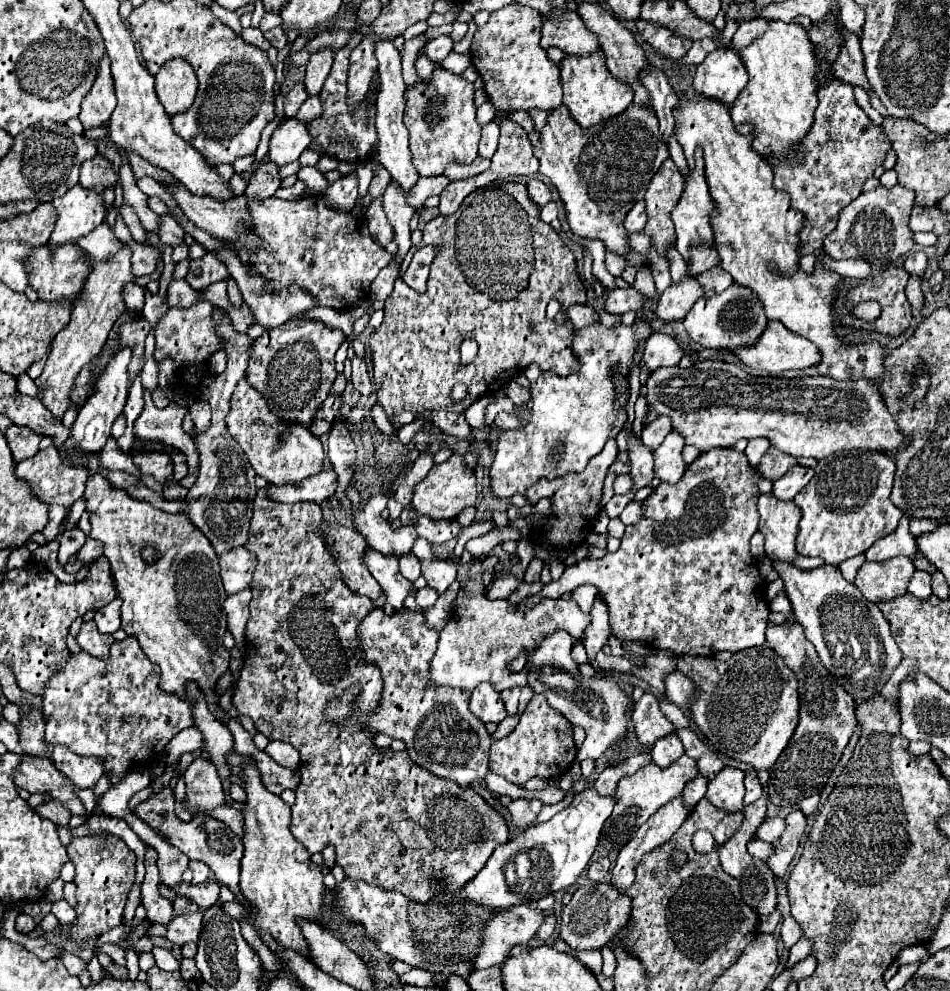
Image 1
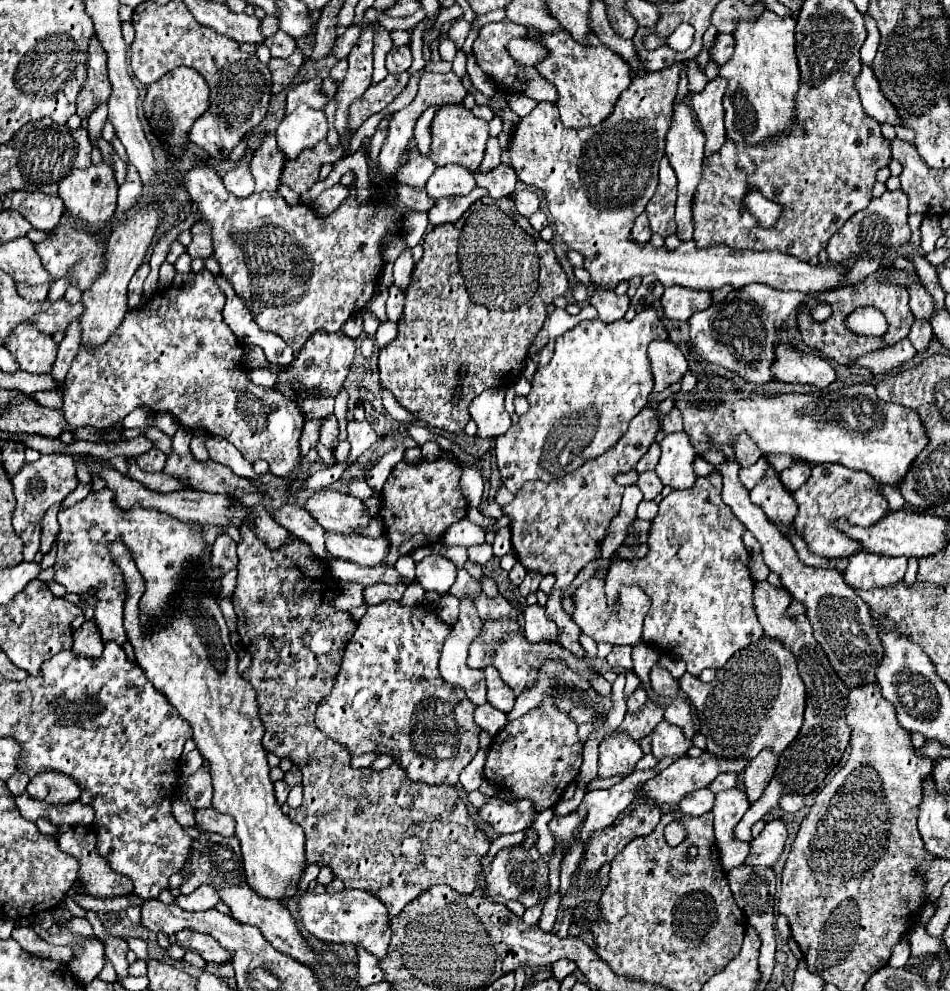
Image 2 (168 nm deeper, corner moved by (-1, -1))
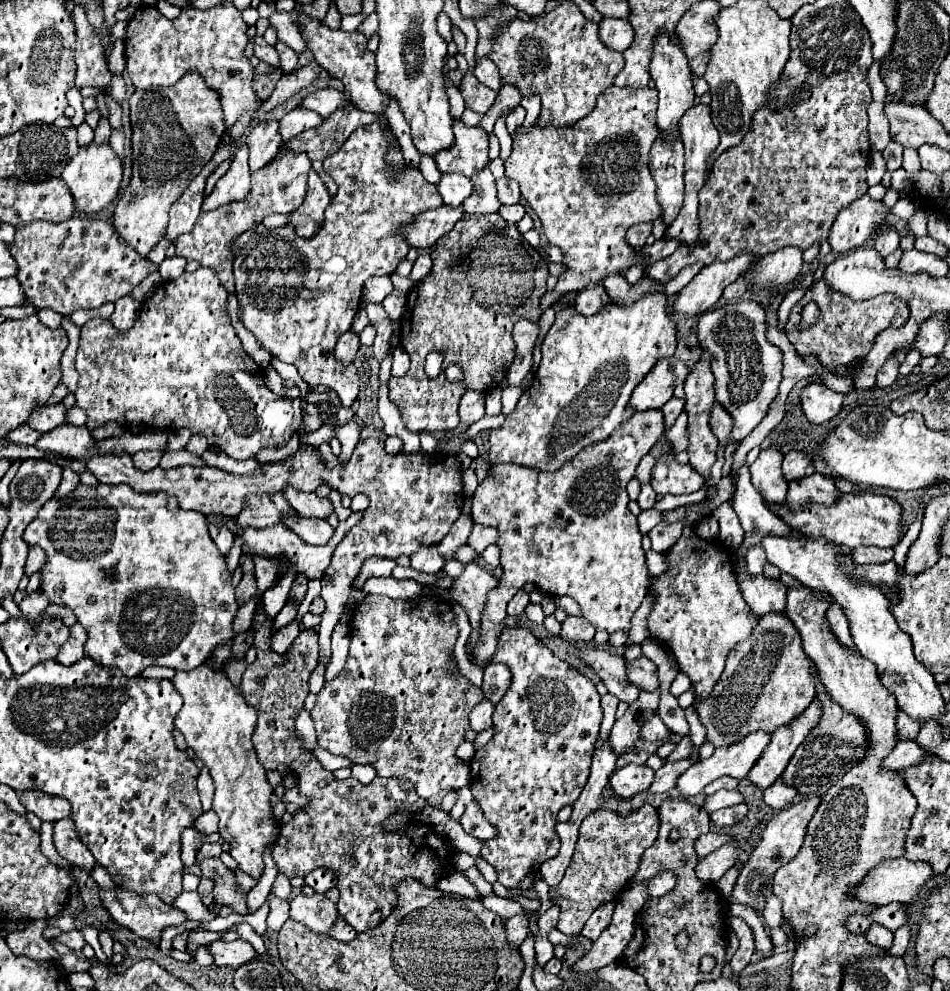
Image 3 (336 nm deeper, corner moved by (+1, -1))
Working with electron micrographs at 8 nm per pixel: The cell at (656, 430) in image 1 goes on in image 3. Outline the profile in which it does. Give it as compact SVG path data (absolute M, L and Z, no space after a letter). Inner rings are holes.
M673 397L673 399L669 399L669 401L661 407L661 411L663 411L663 415L665 415L665 427L667 427L667 429L673 427L673 423L675 423L677 417L679 417L679 413L683 411L683 405L685 405L685 399Z

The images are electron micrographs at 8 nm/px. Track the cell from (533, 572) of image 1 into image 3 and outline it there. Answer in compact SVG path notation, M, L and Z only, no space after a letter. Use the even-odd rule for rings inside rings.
M519 589L519 591L513 595L513 599L507 603L507 613L509 613L509 615L519 615L519 613L523 613L523 609L527 607L527 603L529 603L529 593L527 593L525 589Z

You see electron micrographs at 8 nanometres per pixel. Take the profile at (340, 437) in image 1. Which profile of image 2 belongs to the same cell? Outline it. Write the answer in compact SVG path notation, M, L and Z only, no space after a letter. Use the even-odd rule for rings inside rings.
M329 415L323 419L321 423L321 429L319 429L319 441L327 447L331 447L335 441L337 441L337 433L339 433L339 427L337 427L337 419L335 415Z

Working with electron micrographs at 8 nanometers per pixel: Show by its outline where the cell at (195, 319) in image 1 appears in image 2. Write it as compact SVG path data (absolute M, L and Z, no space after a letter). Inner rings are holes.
M203 269L201 273L195 275L195 279L183 287L167 287L163 291L159 291L157 295L153 295L153 299L149 303L145 303L143 307L139 309L133 309L133 311L127 311L125 319L121 321L121 325L117 327L117 331L113 335L109 335L109 339L97 347L97 349L85 349L81 347L69 373L67 373L67 383L65 383L65 405L63 405L63 413L65 413L65 419L71 427L95 427L95 429L105 429L105 427L111 427L115 423L121 423L133 409L137 407L143 407L147 411L153 411L153 413L171 413L179 425L187 427L187 429L203 429L207 431L207 435L217 435L217 437L223 437L227 439L229 443L233 443L241 455L253 463L255 459L263 459L269 463L269 469L273 475L277 477L289 477L289 473L295 471L295 467L299 465L301 457L299 457L299 437L301 437L301 429L303 429L303 421L305 421L305 415L303 411L297 407L297 403L293 399L287 399L281 391L269 391L269 389L263 389L255 383L251 383L251 379L247 377L245 371L235 371L235 369L243 369L243 357L245 357L245 347L237 341L237 337L233 335L233 331L229 331L229 327L225 325L223 321L223 315L221 315L221 307L225 307L225 295L221 295L221 289L217 287L215 283L215 277Z

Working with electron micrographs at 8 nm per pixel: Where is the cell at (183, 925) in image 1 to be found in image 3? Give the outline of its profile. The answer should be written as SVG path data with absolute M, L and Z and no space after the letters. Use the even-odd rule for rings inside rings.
M235 939L235 941L213 941L207 945L207 951L213 955L215 965L219 967L239 967L247 961L251 961L257 953L255 949L243 941L243 939Z

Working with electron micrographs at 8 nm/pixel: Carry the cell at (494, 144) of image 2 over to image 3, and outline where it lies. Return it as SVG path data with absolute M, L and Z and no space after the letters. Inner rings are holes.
M483 167L479 173L471 177L475 193L463 203L465 213L493 213L501 207L497 193L495 193L495 177L487 167Z

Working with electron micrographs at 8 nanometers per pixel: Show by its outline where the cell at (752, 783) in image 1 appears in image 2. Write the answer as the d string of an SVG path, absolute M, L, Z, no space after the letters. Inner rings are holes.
M769 749L761 751L757 757L749 761L745 767L745 789L747 789L747 799L753 803L763 795L763 789L769 785L769 779L773 777L773 771L777 767L777 755Z

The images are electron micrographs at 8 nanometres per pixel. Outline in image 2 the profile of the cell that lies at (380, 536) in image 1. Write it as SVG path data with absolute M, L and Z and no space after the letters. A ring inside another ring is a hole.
M335 489L317 491L305 501L303 507L325 531L351 535L355 527L371 521L361 499Z

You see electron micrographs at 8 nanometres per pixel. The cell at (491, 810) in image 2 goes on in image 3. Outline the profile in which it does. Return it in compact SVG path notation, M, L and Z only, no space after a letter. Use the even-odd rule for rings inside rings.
M471 801L467 807L465 807L465 813L461 815L459 823L463 825L463 829L473 835L473 837L479 837L479 839L493 839L495 833L497 833L497 827L491 825L481 809L481 805L477 801Z

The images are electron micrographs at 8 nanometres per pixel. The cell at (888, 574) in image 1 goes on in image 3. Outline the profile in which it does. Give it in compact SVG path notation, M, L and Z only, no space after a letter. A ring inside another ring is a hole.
M859 547L853 555L855 563L859 565L873 565L873 563L889 563L893 561L893 549L879 549L879 547Z

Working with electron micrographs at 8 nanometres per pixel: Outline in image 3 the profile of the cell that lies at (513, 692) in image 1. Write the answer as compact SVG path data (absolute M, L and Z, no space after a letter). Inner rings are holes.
M487 665L485 675L483 675L483 693L485 699L491 703L499 703L499 699L505 695L507 687L511 683L511 673L507 671L505 665Z

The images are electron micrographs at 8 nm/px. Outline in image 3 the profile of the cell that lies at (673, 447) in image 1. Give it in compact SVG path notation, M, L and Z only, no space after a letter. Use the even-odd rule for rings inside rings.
M667 451L657 459L651 471L651 485L661 495L681 495L701 489L705 479L691 465L681 465L673 451Z

